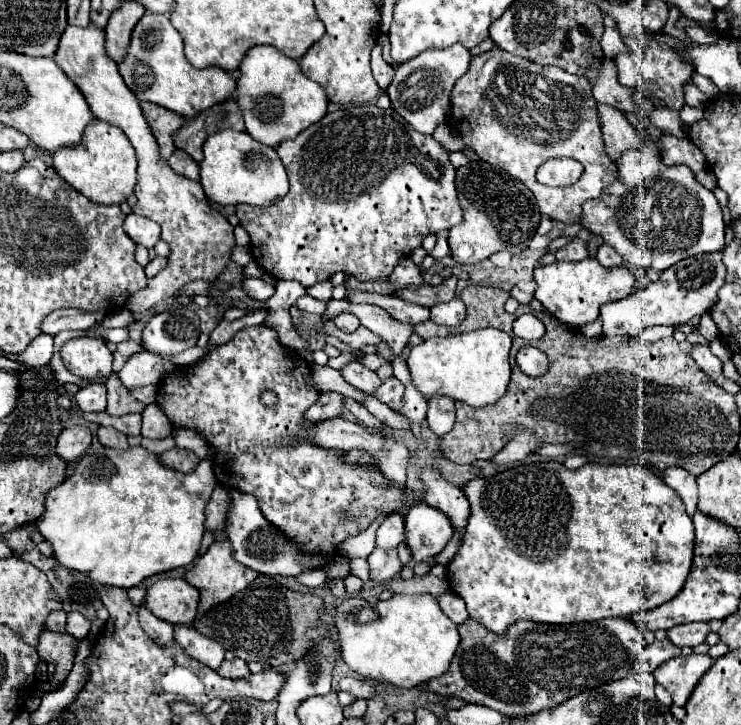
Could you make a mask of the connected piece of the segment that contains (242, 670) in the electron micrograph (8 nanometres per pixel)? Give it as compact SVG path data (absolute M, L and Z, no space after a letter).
M234 658L232 662L228 662L228 660L224 660L222 662L222 666L218 668L218 674L222 674L222 676L226 676L226 678L246 678L248 674L250 674L250 670L248 670L248 664L244 662L244 660L240 660L240 658Z

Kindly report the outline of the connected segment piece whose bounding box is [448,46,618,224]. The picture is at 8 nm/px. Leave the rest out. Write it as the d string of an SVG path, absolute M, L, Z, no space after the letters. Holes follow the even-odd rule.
M494 46L490 52L474 56L468 72L454 84L452 90L452 112L448 124L462 134L464 142L476 150L476 154L502 170L506 170L512 178L524 182L536 196L536 204L542 214L552 220L574 224L582 216L582 202L590 198L598 198L604 186L614 182L616 164L606 156L602 132L598 124L596 100L590 90L590 82L584 76L568 74L558 66L540 66L526 58L514 56L510 52ZM550 158L574 158L584 166L584 174L580 180L566 188L550 188L542 186L536 180L536 170Z

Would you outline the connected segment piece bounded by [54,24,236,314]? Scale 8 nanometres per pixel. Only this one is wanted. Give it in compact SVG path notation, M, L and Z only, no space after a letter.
M90 24L86 28L68 26L60 38L60 48L54 60L80 88L80 92L88 100L92 114L106 124L118 126L132 142L138 156L138 182L134 192L138 204L132 208L132 212L158 222L162 226L162 240L166 240L172 250L168 266L158 272L152 282L146 284L146 288L130 296L128 308L136 314L146 312L156 304L172 298L176 290L180 290L190 280L216 280L222 274L224 266L230 262L230 250L236 244L234 228L208 202L200 182L176 174L170 168L168 160L162 160L158 142L140 110L140 100L122 82L116 62L104 50L104 30L96 24Z

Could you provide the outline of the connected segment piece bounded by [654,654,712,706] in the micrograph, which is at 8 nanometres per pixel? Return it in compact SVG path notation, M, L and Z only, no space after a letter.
M690 654L676 656L656 668L654 678L662 684L676 706L684 706L690 698L694 686L700 682L702 674L712 666L712 658L708 654Z

